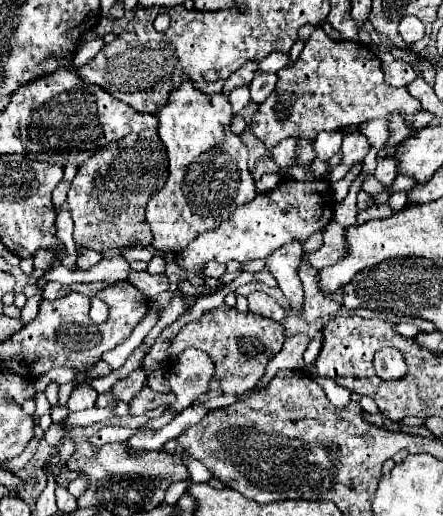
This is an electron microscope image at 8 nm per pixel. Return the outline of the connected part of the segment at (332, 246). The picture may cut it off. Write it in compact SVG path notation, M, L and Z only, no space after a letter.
M331 220L323 230L323 248L305 256L305 260L315 268L325 268L339 262L347 254L347 240L345 240L345 226Z

